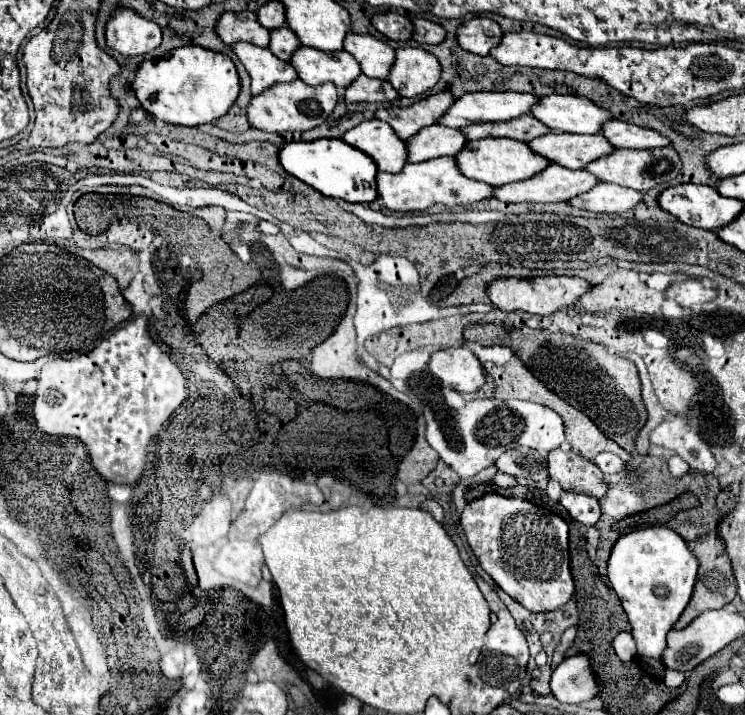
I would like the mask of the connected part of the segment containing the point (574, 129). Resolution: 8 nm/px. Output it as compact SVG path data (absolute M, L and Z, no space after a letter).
M550 94L538 98L536 106L530 110L552 132L572 132L572 134L598 134L602 124L612 116L594 106L588 98L580 96L560 96Z

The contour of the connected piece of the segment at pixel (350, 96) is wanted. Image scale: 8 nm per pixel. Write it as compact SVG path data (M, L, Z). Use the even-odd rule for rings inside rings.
M360 74L344 92L344 100L348 102L392 102L398 94L390 86L388 80L368 78Z

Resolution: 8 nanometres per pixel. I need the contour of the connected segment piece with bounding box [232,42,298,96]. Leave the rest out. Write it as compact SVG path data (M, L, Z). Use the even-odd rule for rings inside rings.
M236 42L232 50L250 74L250 90L254 96L276 82L292 82L298 78L296 70L292 70L288 62L278 60L268 48L258 48L250 42Z

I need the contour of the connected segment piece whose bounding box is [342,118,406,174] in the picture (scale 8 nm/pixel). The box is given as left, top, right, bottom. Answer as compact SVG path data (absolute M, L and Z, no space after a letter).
M374 118L360 122L360 126L348 130L342 140L370 156L380 172L398 174L398 170L402 170L402 166L406 164L404 142L382 120Z

